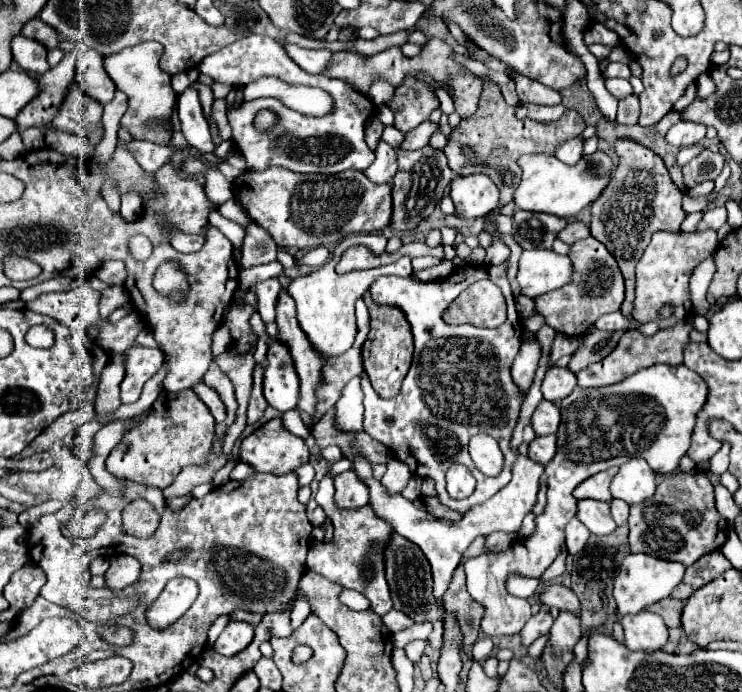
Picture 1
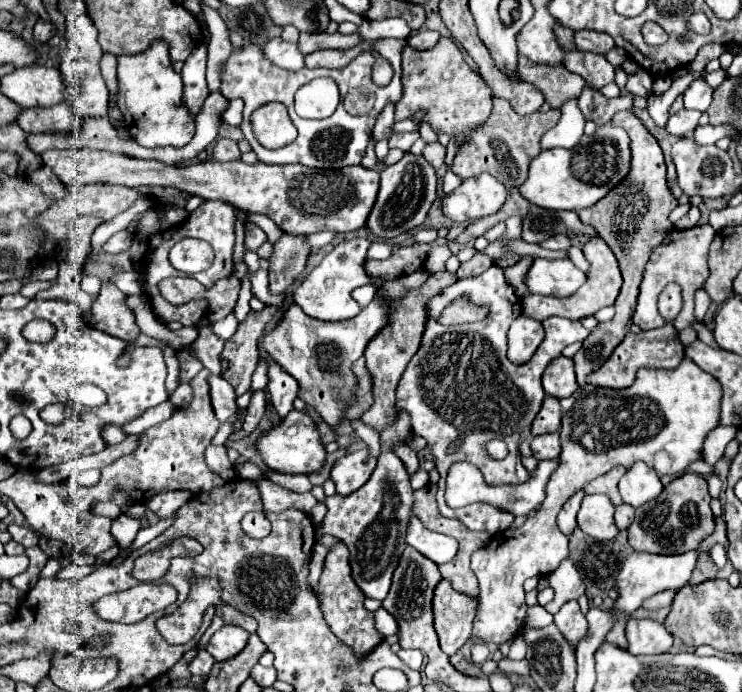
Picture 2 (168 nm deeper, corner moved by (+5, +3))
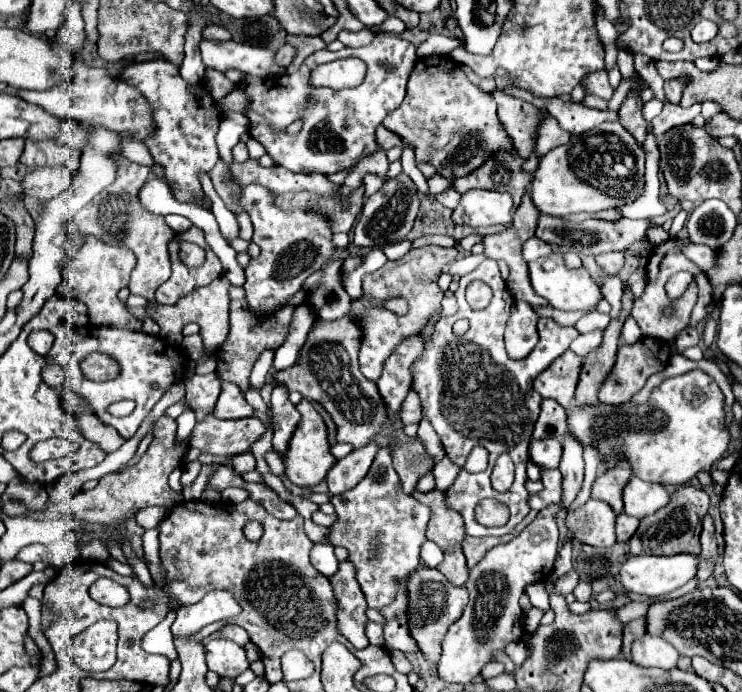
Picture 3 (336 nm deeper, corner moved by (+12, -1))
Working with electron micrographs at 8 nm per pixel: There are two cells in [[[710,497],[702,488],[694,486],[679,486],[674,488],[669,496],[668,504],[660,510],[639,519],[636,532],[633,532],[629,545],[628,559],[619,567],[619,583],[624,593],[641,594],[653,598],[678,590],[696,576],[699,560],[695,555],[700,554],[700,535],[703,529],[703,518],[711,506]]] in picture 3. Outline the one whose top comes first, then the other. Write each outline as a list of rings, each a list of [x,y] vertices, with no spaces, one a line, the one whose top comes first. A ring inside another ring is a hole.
[[[679,486],[669,496],[668,504],[660,510],[639,519],[629,545],[629,555],[673,556],[674,554],[697,555],[701,552],[700,535],[703,518],[711,506],[710,497],[702,488]]]
[[[691,554],[673,556],[628,555],[628,559],[619,567],[619,583],[624,593],[641,594],[653,598],[678,590],[696,576],[699,560]]]

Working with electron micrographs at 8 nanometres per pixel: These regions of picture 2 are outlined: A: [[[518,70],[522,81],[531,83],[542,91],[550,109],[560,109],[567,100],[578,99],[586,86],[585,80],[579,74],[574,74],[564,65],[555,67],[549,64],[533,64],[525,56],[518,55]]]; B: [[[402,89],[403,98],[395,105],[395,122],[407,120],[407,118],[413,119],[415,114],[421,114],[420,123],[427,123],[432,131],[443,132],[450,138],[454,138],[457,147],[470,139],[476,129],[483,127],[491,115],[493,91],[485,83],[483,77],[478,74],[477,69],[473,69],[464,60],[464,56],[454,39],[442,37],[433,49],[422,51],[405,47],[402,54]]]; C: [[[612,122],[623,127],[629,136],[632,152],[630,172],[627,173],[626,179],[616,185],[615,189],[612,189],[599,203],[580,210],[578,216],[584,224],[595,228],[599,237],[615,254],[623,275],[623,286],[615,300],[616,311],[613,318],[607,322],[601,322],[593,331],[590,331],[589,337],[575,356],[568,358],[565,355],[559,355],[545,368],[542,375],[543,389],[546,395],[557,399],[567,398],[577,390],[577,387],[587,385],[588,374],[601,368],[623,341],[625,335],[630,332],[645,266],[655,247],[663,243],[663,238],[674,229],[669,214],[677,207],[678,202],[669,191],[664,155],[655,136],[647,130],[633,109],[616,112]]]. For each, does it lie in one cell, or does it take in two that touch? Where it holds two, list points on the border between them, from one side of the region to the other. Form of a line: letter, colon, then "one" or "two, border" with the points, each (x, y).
A: one
B: one
C: two, border (572, 358), (575, 380), (578, 386)

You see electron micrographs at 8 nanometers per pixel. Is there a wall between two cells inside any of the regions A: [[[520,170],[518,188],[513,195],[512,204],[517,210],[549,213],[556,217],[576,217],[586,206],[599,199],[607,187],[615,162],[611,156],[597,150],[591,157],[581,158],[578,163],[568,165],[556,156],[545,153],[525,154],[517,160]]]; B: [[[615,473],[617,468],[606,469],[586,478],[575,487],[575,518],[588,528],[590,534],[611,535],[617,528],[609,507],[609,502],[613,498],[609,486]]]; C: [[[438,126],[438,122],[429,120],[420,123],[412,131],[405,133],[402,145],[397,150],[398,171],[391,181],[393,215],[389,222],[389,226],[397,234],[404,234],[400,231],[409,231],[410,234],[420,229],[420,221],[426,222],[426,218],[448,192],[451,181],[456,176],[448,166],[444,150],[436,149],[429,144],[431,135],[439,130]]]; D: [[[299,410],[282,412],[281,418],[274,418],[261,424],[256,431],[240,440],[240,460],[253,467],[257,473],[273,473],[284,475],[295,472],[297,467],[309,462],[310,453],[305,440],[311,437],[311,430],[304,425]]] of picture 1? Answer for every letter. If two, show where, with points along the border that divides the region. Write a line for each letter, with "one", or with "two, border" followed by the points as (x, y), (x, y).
A: one
B: two, border (577, 500), (589, 497), (608, 502)
C: two, border (429, 144), (414, 149), (400, 148)
D: two, border (281, 418), (281, 424), (291, 434), (299, 436), (304, 440)

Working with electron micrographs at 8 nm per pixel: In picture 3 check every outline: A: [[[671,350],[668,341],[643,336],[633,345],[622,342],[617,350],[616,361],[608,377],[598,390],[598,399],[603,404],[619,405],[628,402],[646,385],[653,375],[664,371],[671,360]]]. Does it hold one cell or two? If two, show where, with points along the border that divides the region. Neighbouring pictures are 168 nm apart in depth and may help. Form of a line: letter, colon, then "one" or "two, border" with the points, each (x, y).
A: one

